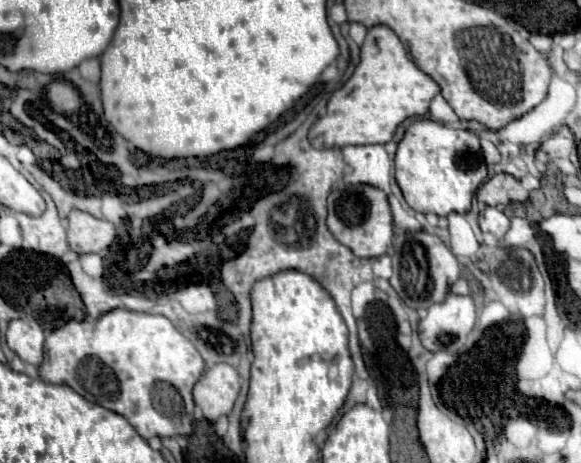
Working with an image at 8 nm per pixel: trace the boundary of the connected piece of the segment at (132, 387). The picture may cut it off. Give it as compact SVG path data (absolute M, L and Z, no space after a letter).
M123 308L105 312L97 320L81 320L81 322L69 320L67 324L53 330L45 338L45 354L47 354L45 368L47 368L49 382L67 384L83 398L87 392L97 404L101 404L117 414L123 414L145 440L149 440L151 436L161 436L161 438L177 436L173 422L169 418L161 416L151 404L153 384L157 380L165 380L171 386L177 386L177 390L185 402L185 410L187 410L187 414L191 414L191 408L193 408L191 390L205 370L205 362L203 362L201 354L197 352L197 348L171 324L171 320L167 320L165 316L153 316L153 314L143 314L143 312L123 310Z

